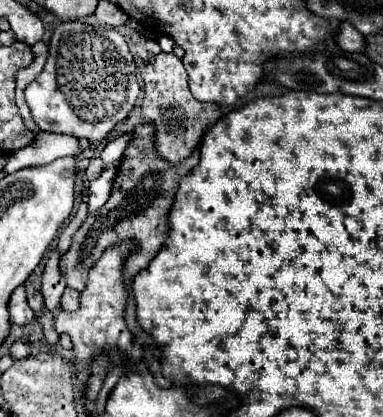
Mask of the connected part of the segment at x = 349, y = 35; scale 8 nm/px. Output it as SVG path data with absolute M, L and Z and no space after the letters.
M347 21L341 25L341 31L337 35L337 43L343 51L351 51L351 53L363 53L367 49L365 37Z

